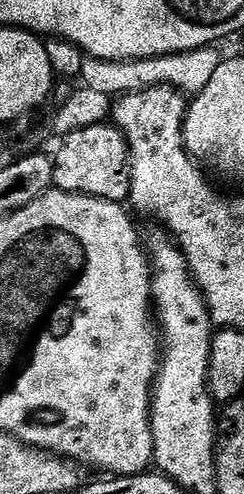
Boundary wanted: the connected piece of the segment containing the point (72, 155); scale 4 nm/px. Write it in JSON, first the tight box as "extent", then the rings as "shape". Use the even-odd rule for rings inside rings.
{"extent":[53,122,129,204],"shape":[[[103,122],[89,128],[71,132],[60,140],[61,148],[53,161],[53,187],[58,191],[70,191],[76,195],[90,195],[96,199],[106,199],[109,203],[124,204],[129,199],[129,146],[125,135],[118,127]]]}

